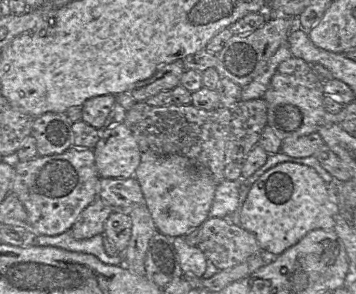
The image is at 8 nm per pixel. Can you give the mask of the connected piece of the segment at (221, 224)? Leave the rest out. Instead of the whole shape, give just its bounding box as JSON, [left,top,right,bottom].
[197,217,261,270]

